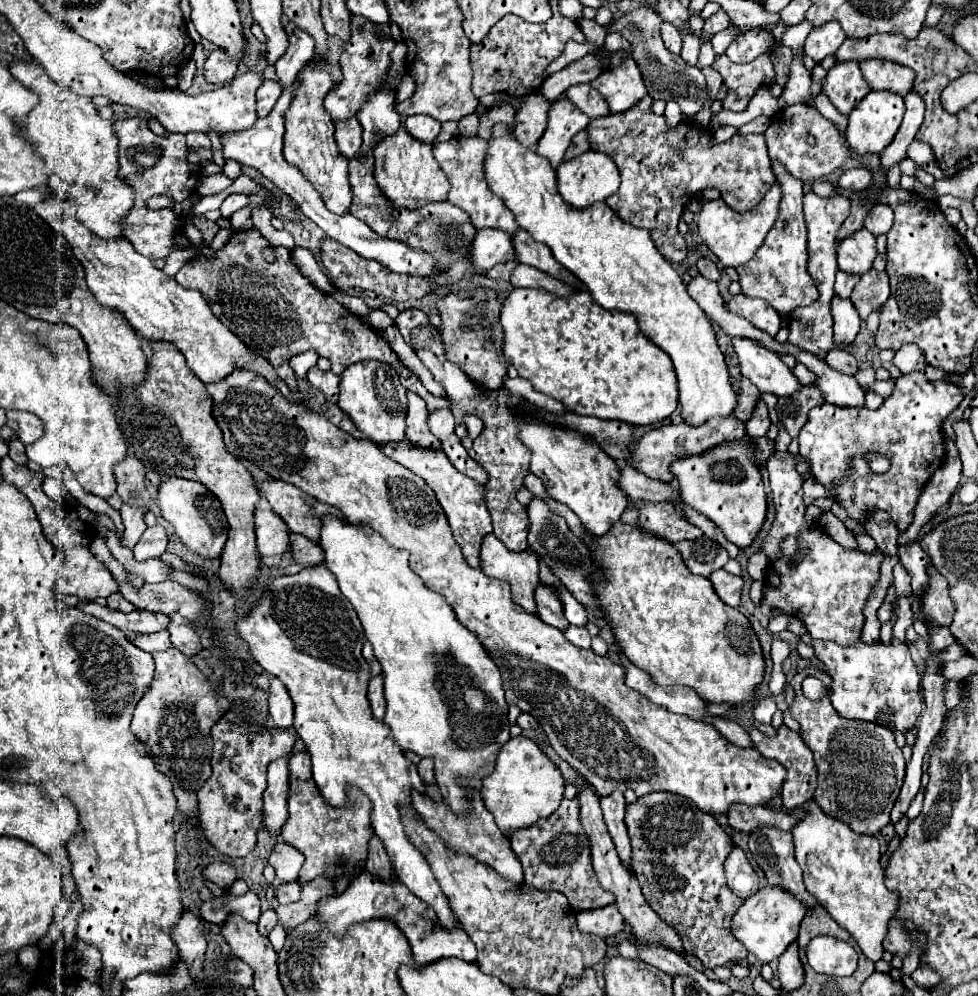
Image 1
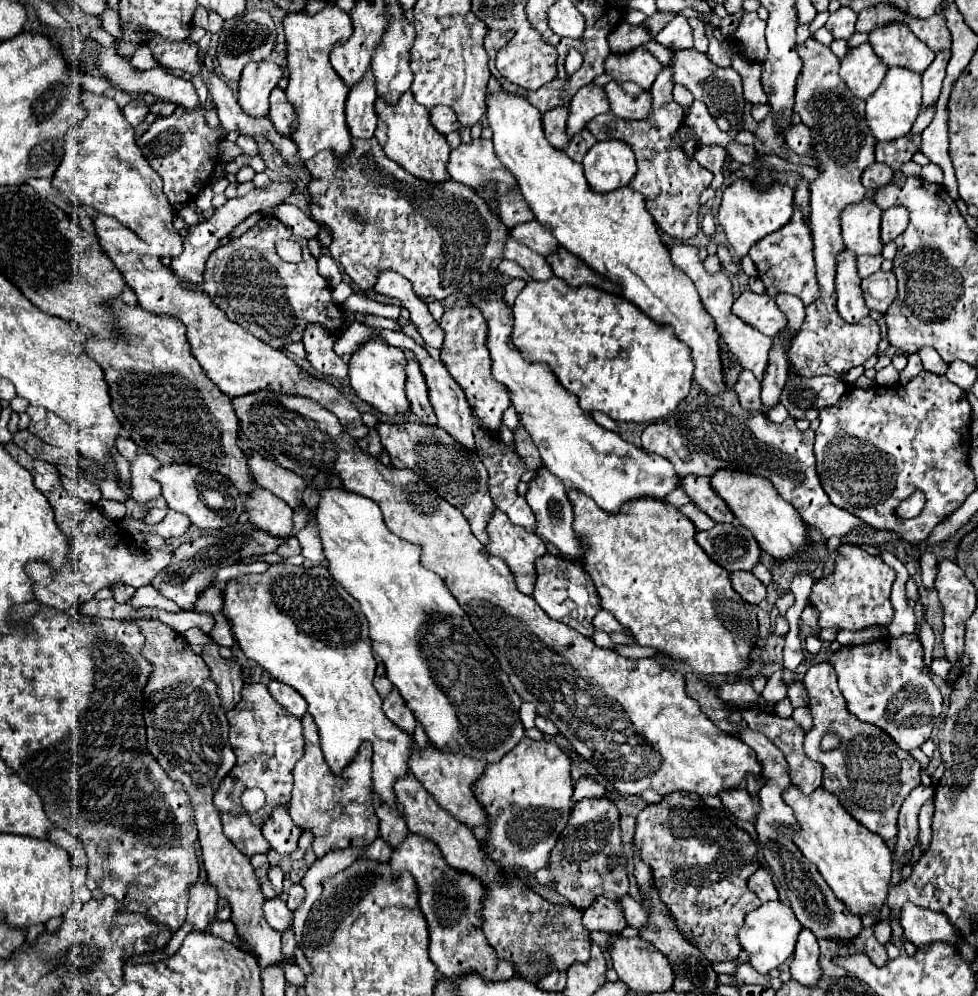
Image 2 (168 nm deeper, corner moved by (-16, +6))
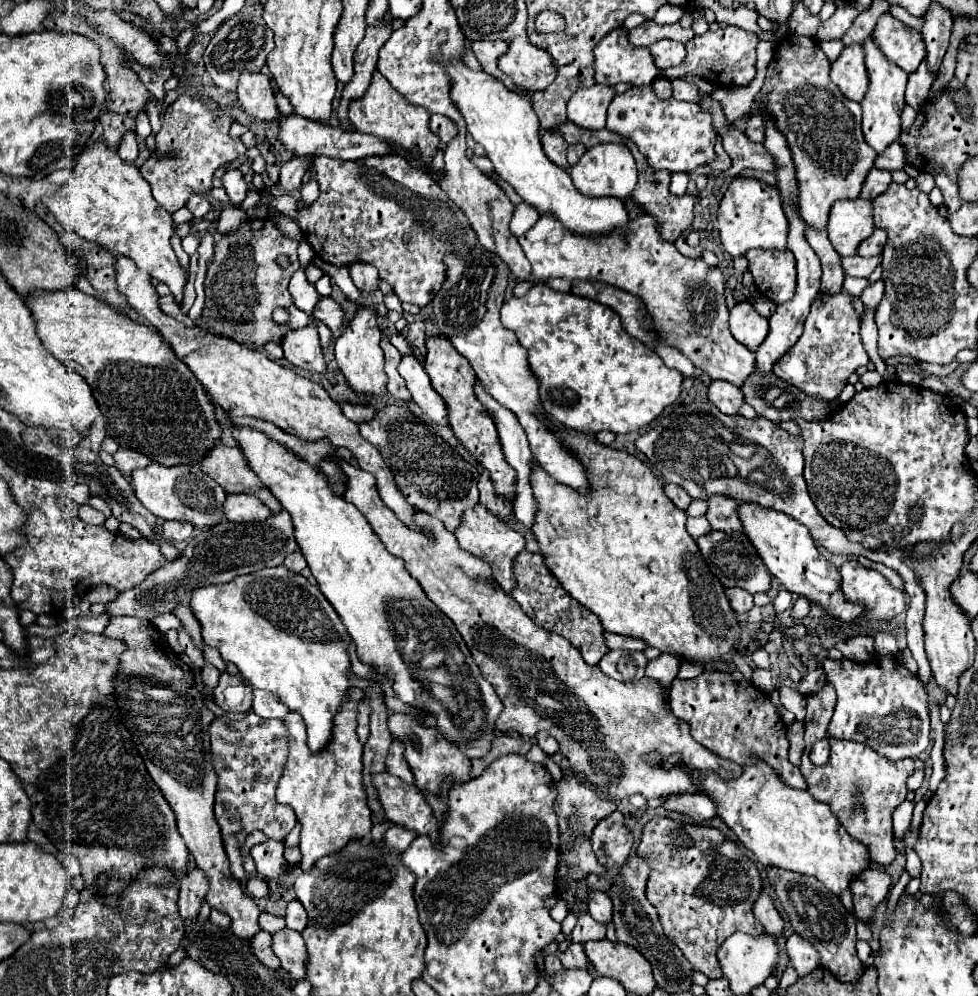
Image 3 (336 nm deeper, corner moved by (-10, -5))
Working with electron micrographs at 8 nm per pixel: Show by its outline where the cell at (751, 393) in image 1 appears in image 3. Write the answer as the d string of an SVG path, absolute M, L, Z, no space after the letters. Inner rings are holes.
M712 381L708 385L708 401L718 407L726 415L738 413L738 407L742 405L742 391L740 387L732 383L722 383L722 381Z

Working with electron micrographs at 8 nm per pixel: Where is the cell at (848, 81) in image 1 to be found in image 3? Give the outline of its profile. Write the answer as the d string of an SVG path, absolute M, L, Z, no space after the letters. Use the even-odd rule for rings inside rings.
M858 43L844 47L838 59L832 61L830 79L850 101L862 101L866 93L868 75L864 67L864 51Z

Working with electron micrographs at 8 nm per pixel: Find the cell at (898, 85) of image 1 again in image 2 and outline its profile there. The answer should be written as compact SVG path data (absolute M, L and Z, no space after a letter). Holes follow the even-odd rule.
M888 24L888 28L872 32L868 42L888 68L898 66L922 74L934 60L934 52L924 42L916 40L916 36L908 32L906 24Z

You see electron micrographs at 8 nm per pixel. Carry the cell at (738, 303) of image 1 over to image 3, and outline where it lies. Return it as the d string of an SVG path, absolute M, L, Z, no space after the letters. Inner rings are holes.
M742 301L730 311L730 331L736 341L756 351L768 335L768 319L762 317L750 301Z

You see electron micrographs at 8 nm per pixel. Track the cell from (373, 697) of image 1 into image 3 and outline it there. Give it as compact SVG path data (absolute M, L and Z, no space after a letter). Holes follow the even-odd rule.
M394 739L392 745L390 745L390 751L388 751L388 757L386 757L386 769L400 777L402 781L406 781L408 785L414 785L414 775L410 771L410 765L406 763L404 755L402 755L402 745Z

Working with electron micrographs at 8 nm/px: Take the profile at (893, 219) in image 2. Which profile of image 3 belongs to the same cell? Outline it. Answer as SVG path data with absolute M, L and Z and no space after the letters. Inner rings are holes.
M876 229L868 239L864 239L864 241L858 245L858 255L860 255L860 257L880 255L884 241L886 241L886 233L884 233L882 229Z

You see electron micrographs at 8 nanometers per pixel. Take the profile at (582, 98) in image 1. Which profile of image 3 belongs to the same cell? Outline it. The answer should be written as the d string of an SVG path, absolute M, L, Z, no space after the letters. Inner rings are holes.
M652 85L632 87L624 95L616 95L608 109L606 129L624 139L630 139L654 169L690 173L702 163L716 159L714 143L718 133L712 125L710 113L704 111L698 103L686 103L674 97L658 99Z

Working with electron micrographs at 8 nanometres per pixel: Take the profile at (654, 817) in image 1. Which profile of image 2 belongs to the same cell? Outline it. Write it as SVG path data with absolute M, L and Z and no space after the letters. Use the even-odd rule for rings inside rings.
M672 792L666 794L658 804L646 806L636 816L634 842L640 848L644 862L652 866L656 886L660 888L660 898L664 898L668 904L672 916L678 920L680 930L692 938L692 942L696 942L700 952L704 952L710 962L736 960L740 954L738 930L744 924L744 916L762 904L746 886L748 876L760 866L752 836L738 828L728 814L724 816L722 810L708 808L698 794Z

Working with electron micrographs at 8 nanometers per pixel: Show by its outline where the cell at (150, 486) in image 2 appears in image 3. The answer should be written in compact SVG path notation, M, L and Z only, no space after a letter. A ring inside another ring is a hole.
M118 449L114 455L114 461L116 461L116 467L124 473L124 475L130 475L130 471L134 469L142 469L150 463L150 459L134 449Z

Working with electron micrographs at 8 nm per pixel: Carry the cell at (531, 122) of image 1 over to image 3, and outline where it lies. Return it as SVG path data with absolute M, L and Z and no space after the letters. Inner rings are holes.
M546 131L542 135L542 145L544 145L544 153L550 157L552 163L556 163L562 169L568 169L568 161L566 161L566 141L562 139L562 135L554 135L550 131Z

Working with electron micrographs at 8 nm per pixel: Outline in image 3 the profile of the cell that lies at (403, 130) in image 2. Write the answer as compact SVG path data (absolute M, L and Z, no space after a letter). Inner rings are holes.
M374 71L366 93L360 99L352 99L348 109L350 109L348 111L350 121L358 131L378 135L382 139L390 139L390 141L398 143L398 147L402 147L402 151L410 151L410 155L422 155L422 159L426 159L426 163L432 161L432 157L440 145L440 139L428 129L430 113L422 107L414 107L412 103L408 103L398 91L394 91L394 87L388 83L388 79L380 71Z

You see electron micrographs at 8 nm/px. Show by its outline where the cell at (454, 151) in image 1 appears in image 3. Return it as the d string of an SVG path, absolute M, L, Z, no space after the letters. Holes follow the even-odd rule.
M520 203L520 205L516 205L516 209L514 209L512 221L510 221L510 231L514 231L514 235L522 237L522 235L538 221L538 217L540 217L540 213L538 213L532 205Z

